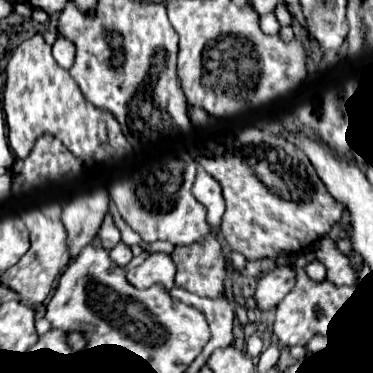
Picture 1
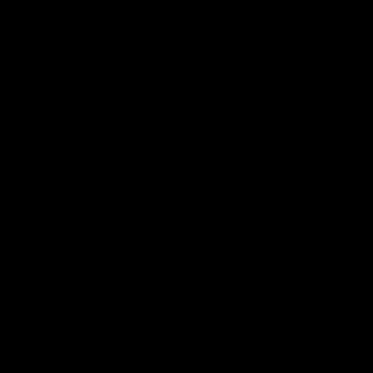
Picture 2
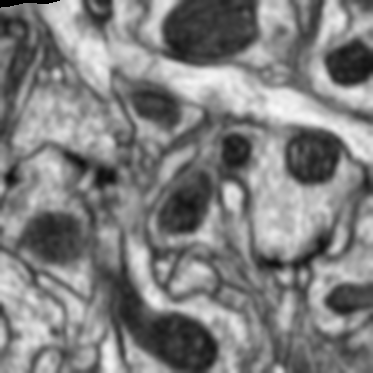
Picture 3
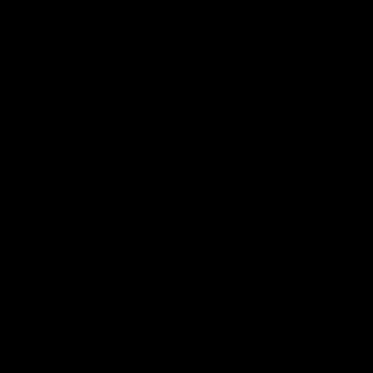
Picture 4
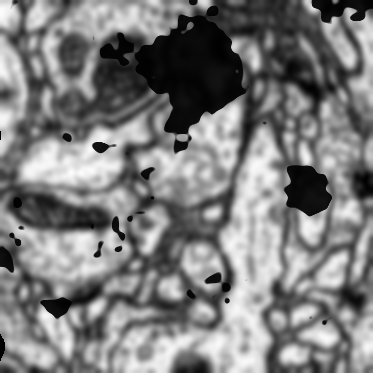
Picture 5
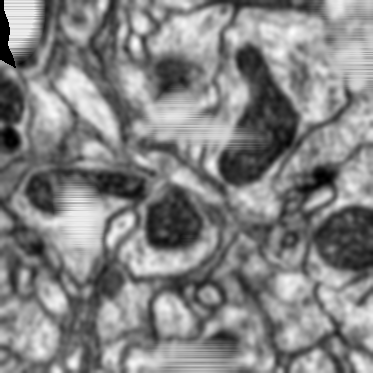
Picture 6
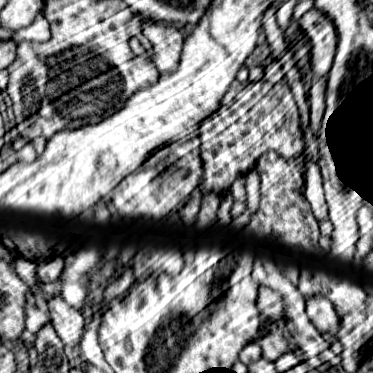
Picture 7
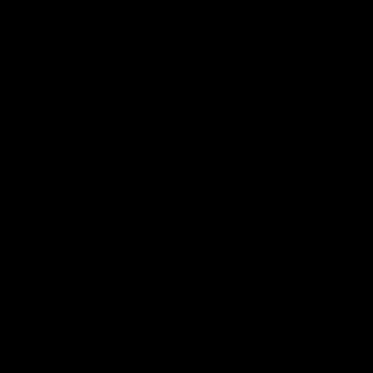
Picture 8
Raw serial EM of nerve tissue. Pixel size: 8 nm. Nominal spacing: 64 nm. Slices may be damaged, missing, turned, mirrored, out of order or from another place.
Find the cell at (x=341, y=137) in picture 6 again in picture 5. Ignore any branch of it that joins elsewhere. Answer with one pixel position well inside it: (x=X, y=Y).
(x=296, y=100)

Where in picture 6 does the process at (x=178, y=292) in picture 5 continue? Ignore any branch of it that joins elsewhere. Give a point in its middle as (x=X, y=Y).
(x=170, y=316)

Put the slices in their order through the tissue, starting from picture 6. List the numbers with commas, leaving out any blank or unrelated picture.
6, 1, 3, 7, 5

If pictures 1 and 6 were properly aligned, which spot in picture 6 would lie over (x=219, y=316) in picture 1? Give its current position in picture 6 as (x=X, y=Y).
(x=110, y=344)

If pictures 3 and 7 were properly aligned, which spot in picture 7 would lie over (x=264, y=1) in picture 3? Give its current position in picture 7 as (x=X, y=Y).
(x=36, y=59)

